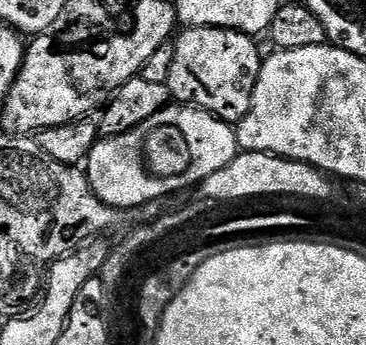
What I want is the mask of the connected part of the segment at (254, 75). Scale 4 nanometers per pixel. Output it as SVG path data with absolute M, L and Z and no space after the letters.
M184 29L174 41L174 63L170 67L167 84L169 94L177 102L204 109L223 121L239 123L248 114L252 89L256 85L262 64L262 52L252 41L255 40L249 34L237 33L234 29Z

